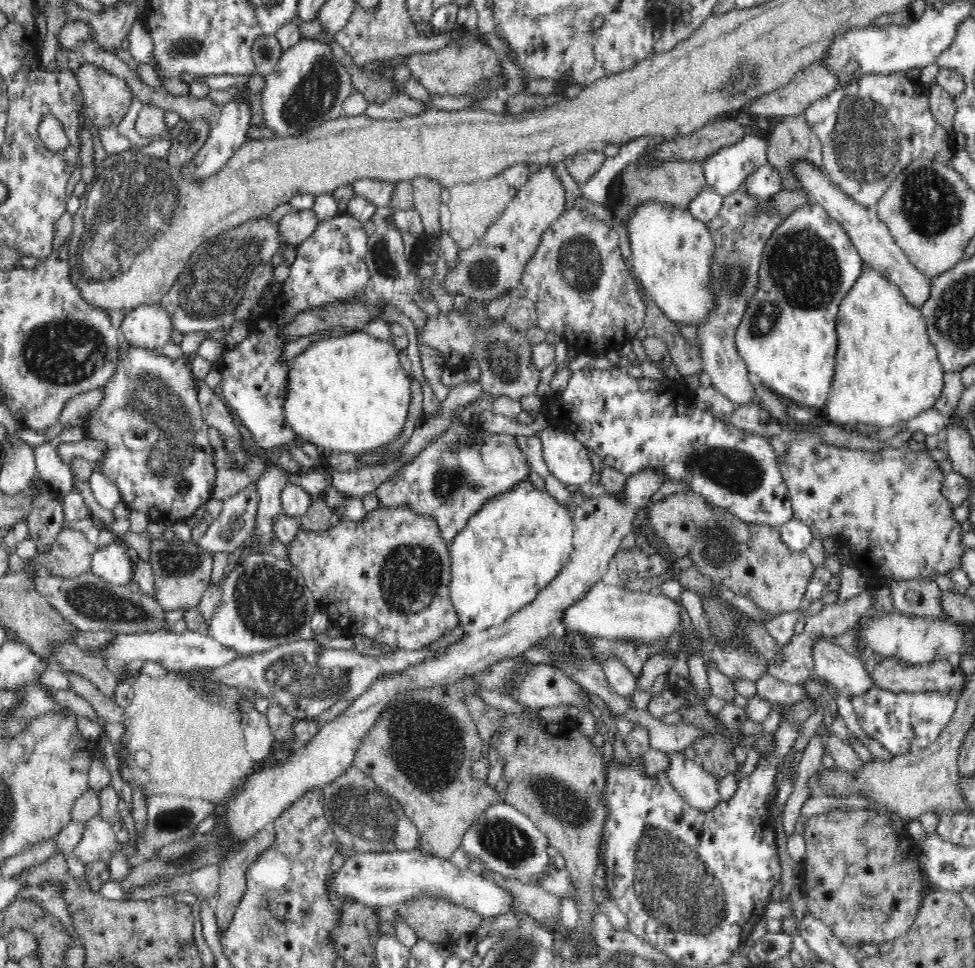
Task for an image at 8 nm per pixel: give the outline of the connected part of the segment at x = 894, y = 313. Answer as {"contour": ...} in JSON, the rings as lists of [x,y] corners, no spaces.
{"contour":[[[862,262],[860,276],[839,304],[836,320],[835,373],[826,404],[827,422],[847,429],[858,424],[882,427],[903,425],[933,408],[944,387],[942,368],[927,333],[924,315],[911,305],[894,281]]]}

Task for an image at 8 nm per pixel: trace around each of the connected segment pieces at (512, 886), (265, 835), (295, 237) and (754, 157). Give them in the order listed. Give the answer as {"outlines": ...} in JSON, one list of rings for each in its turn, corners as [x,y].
{"outlines":[[[[483,870],[482,876],[510,892],[513,897],[513,908],[518,911],[526,912],[539,920],[560,913],[561,898],[535,885],[534,882],[504,879],[492,870]]],[[[267,824],[257,832],[251,841],[236,848],[219,865],[219,894],[216,900],[216,922],[218,934],[224,934],[226,926],[235,916],[238,904],[247,890],[246,872],[260,853],[271,847],[275,841],[273,825]]],[[[312,209],[291,210],[279,220],[276,231],[285,244],[297,246],[312,236],[313,229],[319,223]]],[[[757,133],[746,134],[701,162],[706,182],[718,195],[729,196],[743,186],[742,182],[752,172],[768,163],[766,156],[766,137]]]]}

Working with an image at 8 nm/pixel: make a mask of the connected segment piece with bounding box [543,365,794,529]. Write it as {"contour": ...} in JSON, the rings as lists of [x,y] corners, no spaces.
{"contour":[[[591,365],[580,370],[574,371],[569,378],[568,387],[560,395],[547,396],[543,399],[546,408],[548,408],[548,421],[554,423],[558,428],[564,429],[568,434],[572,435],[577,442],[582,443],[585,448],[593,450],[602,460],[604,466],[612,466],[615,470],[622,472],[624,476],[635,476],[638,473],[646,471],[664,470],[668,480],[682,480],[686,482],[692,490],[693,494],[698,494],[704,498],[704,502],[712,503],[713,506],[720,507],[720,510],[726,510],[732,515],[736,515],[737,519],[744,523],[759,523],[769,529],[778,529],[782,524],[787,524],[793,520],[793,508],[788,492],[786,480],[780,473],[780,464],[774,448],[770,441],[756,433],[749,432],[747,429],[738,429],[729,422],[718,422],[714,413],[701,410],[698,408],[698,402],[694,398],[684,398],[684,396],[668,396],[666,392],[666,384],[662,386],[662,381],[652,381],[647,377],[636,379],[626,372],[625,369],[598,369]]]}

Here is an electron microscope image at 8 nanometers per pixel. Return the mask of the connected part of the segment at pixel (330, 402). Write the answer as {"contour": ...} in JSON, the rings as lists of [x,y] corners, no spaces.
{"contour":[[[352,332],[339,337],[320,339],[293,360],[288,361],[285,372],[287,372],[285,376],[287,392],[286,400],[282,404],[285,423],[293,429],[296,435],[302,437],[302,440],[305,440],[306,443],[315,444],[322,451],[364,453],[365,450],[377,448],[377,446],[384,444],[385,441],[392,440],[397,436],[398,432],[403,430],[404,424],[406,424],[411,403],[411,379],[402,369],[398,358],[398,350],[393,341],[381,340],[365,332]]]}

